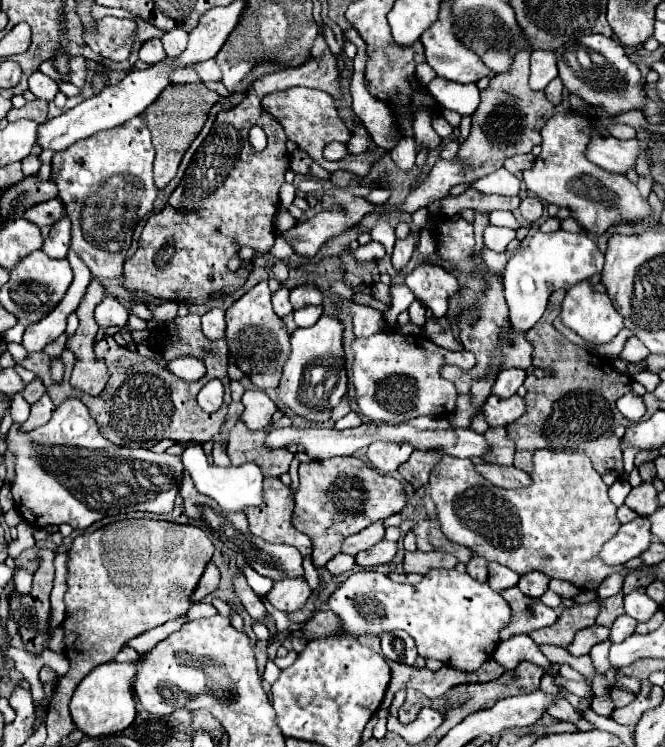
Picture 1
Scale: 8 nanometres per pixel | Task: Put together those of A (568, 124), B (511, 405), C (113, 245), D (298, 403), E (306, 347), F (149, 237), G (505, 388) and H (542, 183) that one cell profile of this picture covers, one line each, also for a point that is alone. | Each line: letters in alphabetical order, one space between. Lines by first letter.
A H
B
C
D E
F
G

